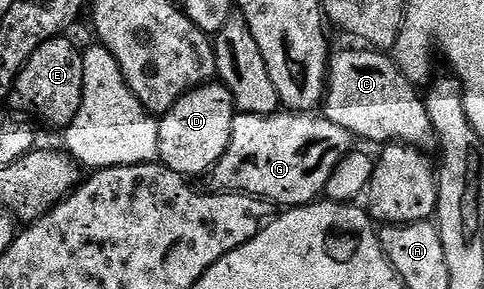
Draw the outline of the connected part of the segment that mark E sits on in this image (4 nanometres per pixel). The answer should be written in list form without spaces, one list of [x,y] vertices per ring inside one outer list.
[[[70,37],[44,41],[18,74],[17,98],[22,98],[48,126],[65,129],[80,109],[84,71],[83,52]]]

